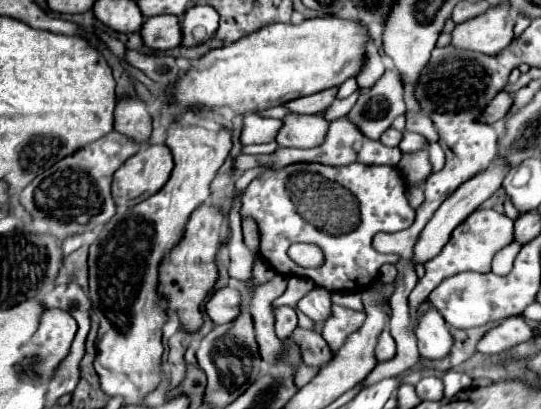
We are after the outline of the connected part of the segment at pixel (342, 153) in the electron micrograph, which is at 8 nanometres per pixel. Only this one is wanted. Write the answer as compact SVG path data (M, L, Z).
M341 116L337 120L329 122L329 130L325 140L315 146L315 148L277 148L273 154L267 156L249 156L249 154L239 154L233 162L231 168L233 170L249 170L249 168L257 168L261 164L269 164L271 168L277 166L289 166L289 162L325 162L329 166L345 166L349 162L365 162L365 164L385 164L385 166L395 166L401 160L401 150L399 148L387 148L377 140L367 138L347 116Z

